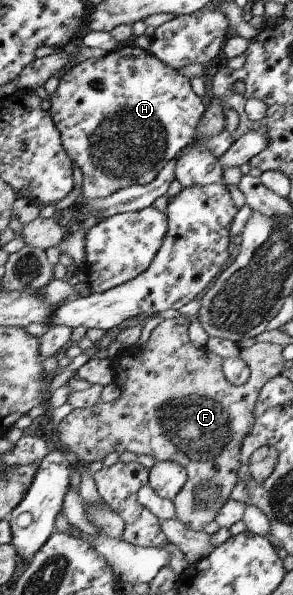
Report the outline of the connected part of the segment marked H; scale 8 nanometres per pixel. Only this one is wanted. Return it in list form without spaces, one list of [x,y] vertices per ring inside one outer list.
[[[130,43],[101,57],[71,64],[60,73],[56,90],[47,97],[45,109],[58,129],[70,164],[82,174],[81,194],[86,199],[105,197],[115,190],[154,180],[170,159],[193,142],[195,124],[205,109],[202,98],[190,90],[188,78]]]

